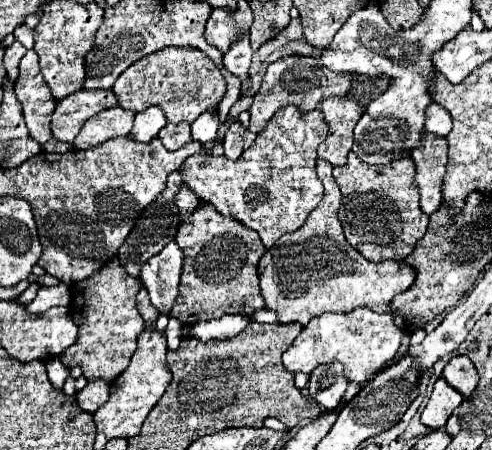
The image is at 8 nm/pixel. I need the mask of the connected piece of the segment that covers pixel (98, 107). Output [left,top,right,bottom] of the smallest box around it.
[52,89,118,143]

